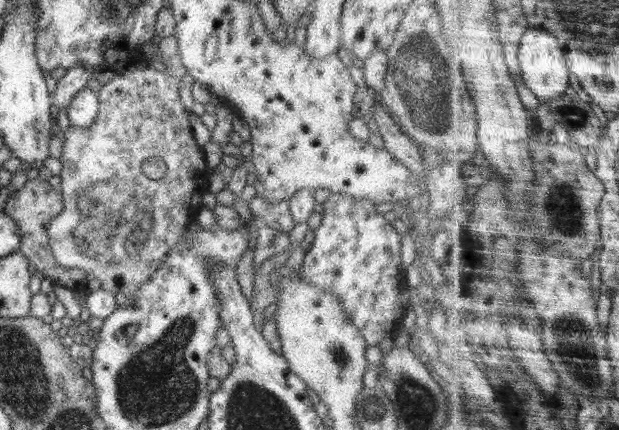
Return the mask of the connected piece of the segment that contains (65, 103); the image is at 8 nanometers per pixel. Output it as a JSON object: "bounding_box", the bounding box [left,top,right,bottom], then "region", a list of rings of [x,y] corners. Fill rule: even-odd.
{"bounding_box":[50,65,93,109],"region":[[[75,65],[68,68],[66,75],[57,82],[57,91],[50,100],[59,109],[67,108],[77,92],[86,88],[92,74],[93,69],[91,67]]]}

